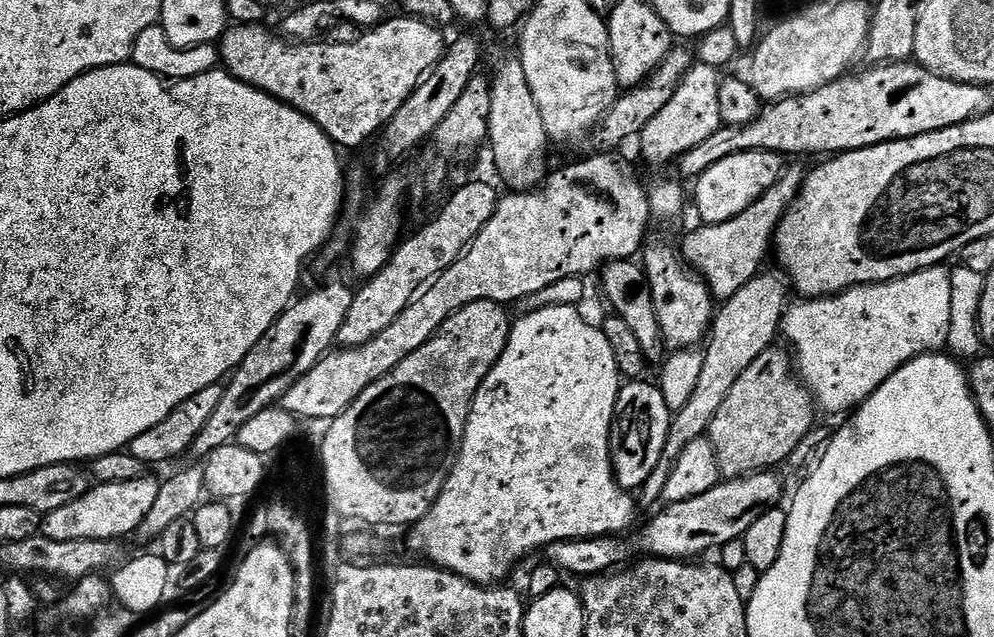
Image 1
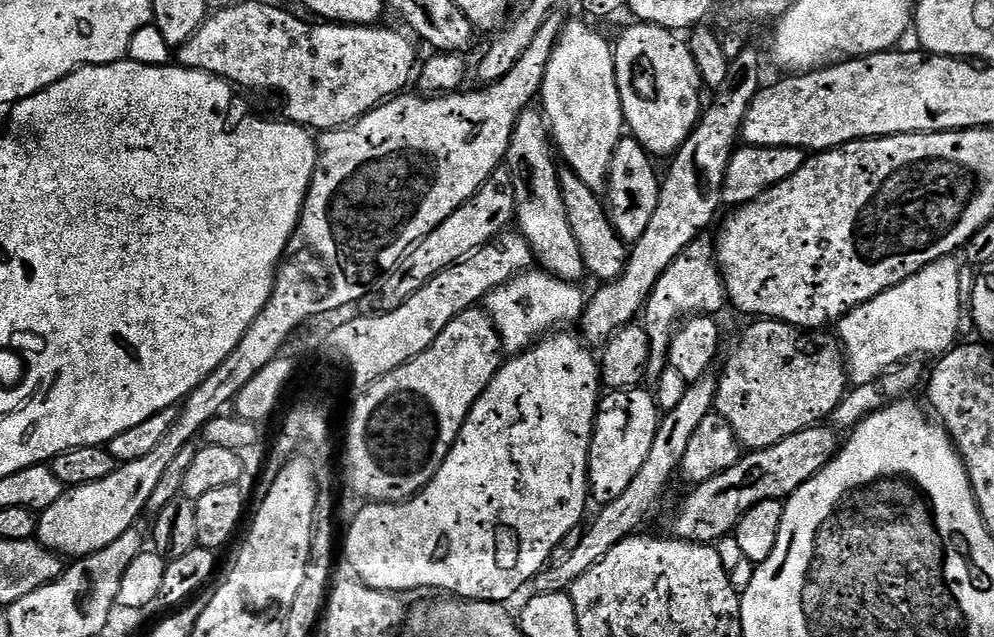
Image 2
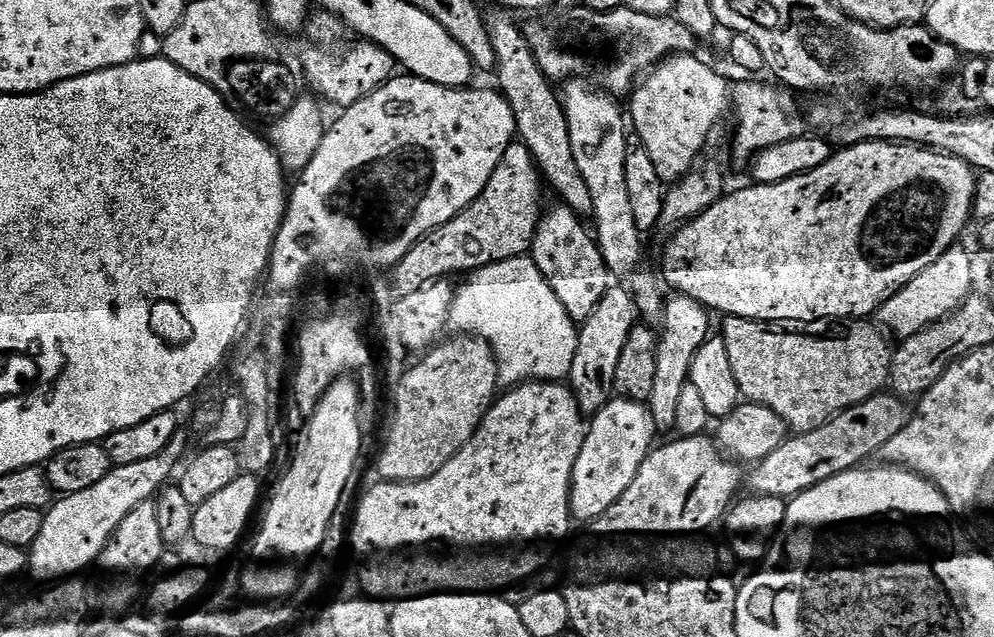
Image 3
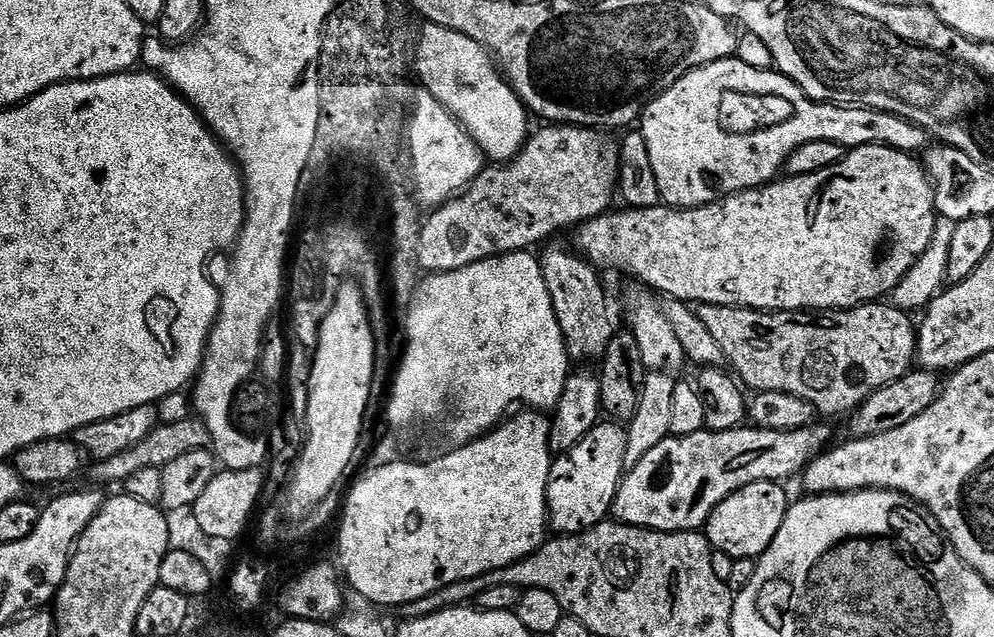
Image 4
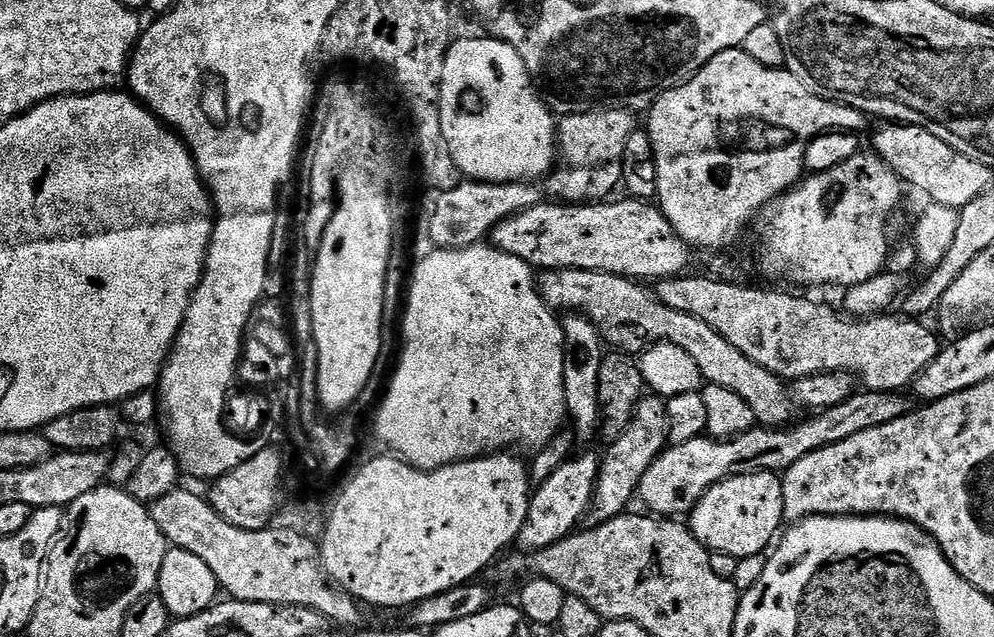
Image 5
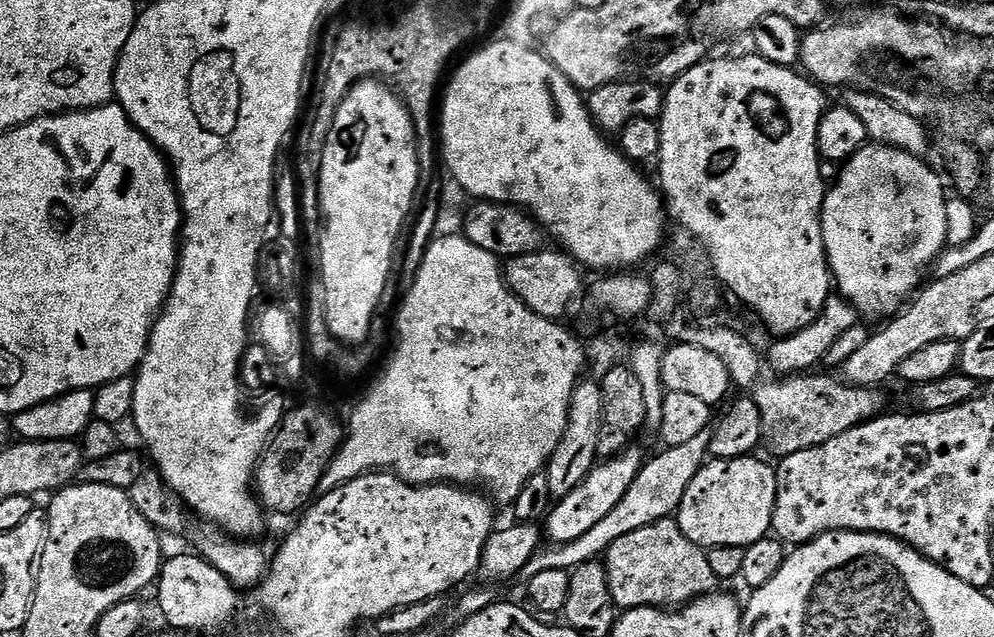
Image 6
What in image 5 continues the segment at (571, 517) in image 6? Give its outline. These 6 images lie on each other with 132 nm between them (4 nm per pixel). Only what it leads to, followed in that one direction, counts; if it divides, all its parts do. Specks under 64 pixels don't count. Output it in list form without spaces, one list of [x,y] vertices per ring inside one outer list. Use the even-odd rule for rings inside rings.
[[[646,394],[638,402],[636,416],[630,422],[630,426],[618,439],[607,445],[608,453],[600,460],[600,477],[596,480],[596,492],[592,495],[592,507],[588,509],[587,523],[592,526],[604,524],[627,513],[630,508],[628,503],[637,499],[642,474],[650,470],[650,466],[669,444],[667,399],[655,394]]]

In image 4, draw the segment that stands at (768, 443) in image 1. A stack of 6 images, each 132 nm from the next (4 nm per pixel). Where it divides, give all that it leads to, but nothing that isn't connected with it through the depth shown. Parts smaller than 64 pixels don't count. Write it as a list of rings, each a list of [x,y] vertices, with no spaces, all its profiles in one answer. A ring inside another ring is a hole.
[[[891,302],[860,304],[856,308],[831,312],[759,312],[753,308],[717,304],[702,304],[695,311],[718,346],[722,346],[725,361],[732,363],[731,371],[749,389],[794,394],[794,398],[810,402],[824,418],[859,408],[870,394],[913,371],[916,360],[917,325],[914,320],[912,324],[913,317],[909,313]]]

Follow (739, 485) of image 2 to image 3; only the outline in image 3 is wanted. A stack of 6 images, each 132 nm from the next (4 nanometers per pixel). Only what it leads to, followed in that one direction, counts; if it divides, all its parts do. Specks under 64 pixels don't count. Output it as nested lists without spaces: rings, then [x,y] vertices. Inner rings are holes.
[[[884,390],[871,396],[866,402],[855,404],[845,412],[839,412],[832,420],[827,420],[809,432],[789,435],[774,454],[755,465],[752,473],[747,473],[746,488],[758,496],[779,496],[791,498],[800,495],[807,488],[826,482],[843,472],[851,472],[861,465],[867,456],[883,449],[894,434],[908,425],[910,408],[905,401],[891,391]]]

